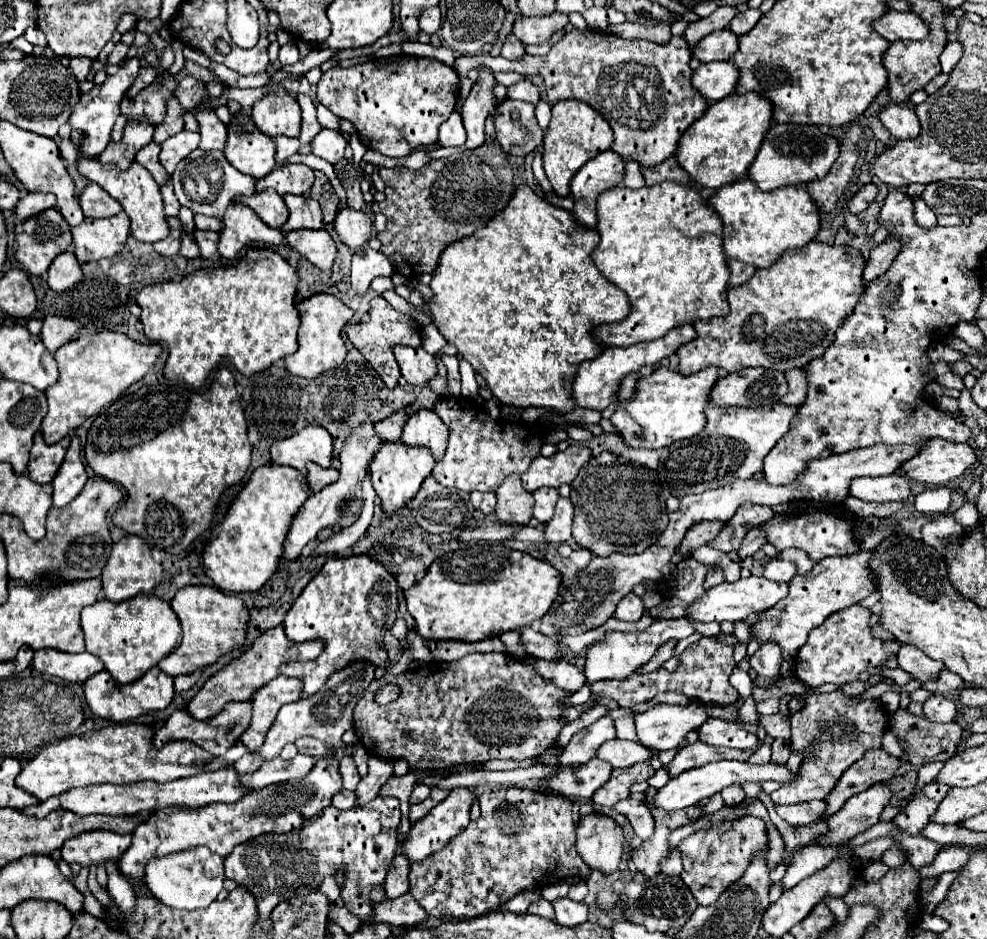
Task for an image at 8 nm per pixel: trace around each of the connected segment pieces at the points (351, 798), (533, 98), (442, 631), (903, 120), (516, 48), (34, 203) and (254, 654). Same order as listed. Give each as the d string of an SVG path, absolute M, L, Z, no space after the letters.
M341 790L333 796L333 802L331 802L335 808L339 810L349 810L355 806L355 792L349 792L349 790Z
M523 78L517 84L509 86L507 88L507 96L511 100L523 100L523 102L531 102L531 104L537 104L541 100L539 88L531 80L527 80L527 78Z
M469 544L437 558L429 566L425 578L405 590L405 600L407 612L415 618L415 630L425 640L481 642L507 630L519 630L543 618L559 592L559 584L561 574L551 564L529 556L527 552L511 550L501 544Z
M889 104L881 114L879 114L881 122L885 124L885 128L897 138L897 140L915 140L921 132L919 126L919 118L915 114L913 108L909 106L897 106L897 104Z
M509 34L505 44L503 44L503 50L501 50L501 56L507 58L507 60L515 60L515 58L521 58L525 54L523 50L523 42L515 38L515 34Z
M29 192L19 200L19 204L15 208L17 220L23 222L23 220L27 220L27 218L31 218L31 216L35 216L35 214L39 214L39 212L51 208L51 206L55 206L55 202L57 202L57 198L53 194L41 194L41 192L31 194Z
M283 626L271 628L265 634L261 634L253 646L249 650L245 650L239 658L235 658L231 664L227 664L221 672L217 672L215 676L211 676L203 688L191 698L187 712L189 716L193 716L195 720L207 720L213 718L217 712L221 712L221 708L227 702L243 702L249 700L251 694L261 688L263 684L267 684L269 680L273 680L275 676L279 676L277 668L283 662L293 662L293 660L315 660L319 656L319 652L323 650L323 644L315 644L315 642L307 642L307 644L291 644L285 636Z

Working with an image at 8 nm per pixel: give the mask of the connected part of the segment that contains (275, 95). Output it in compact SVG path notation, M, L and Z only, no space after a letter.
M279 88L253 104L253 120L257 128L271 138L297 138L301 128L301 110L289 92Z

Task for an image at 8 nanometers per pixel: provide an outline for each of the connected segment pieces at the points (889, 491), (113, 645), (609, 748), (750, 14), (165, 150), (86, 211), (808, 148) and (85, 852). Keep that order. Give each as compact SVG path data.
M901 474L859 476L849 482L849 494L863 502L905 502L911 494L909 480Z
M137 594L125 602L97 600L83 608L81 626L87 652L101 658L105 670L109 670L109 674L121 684L135 682L151 666L157 666L157 662L173 652L181 640L177 614L167 600L161 600L155 594Z
M615 738L607 740L597 750L597 758L609 762L611 768L627 768L631 764L637 764L639 760L651 760L651 752L637 742Z
M749 8L749 10L745 10L745 12L739 12L739 14L731 20L729 28L731 28L731 32L735 32L737 36L743 36L745 32L749 32L749 30L757 24L759 18L761 18L761 12Z
M179 132L171 138L167 138L163 144L161 144L161 154L159 154L159 160L161 164L165 166L165 170L169 174L173 174L173 168L189 154L193 152L195 148L199 146L199 132Z
M89 182L79 194L79 206L85 218L107 218L123 210L117 200L111 200L111 196L107 196L107 192L93 182Z
M771 124L761 148L747 170L749 180L753 180L759 190L769 192L781 186L807 184L811 180L823 178L833 162L837 160L839 144L837 138L829 134L823 126L795 126L795 124Z
M91 830L81 836L67 840L61 846L61 858L69 864L77 862L79 866L99 864L101 860L119 860L119 856L129 848L131 834L119 834L113 830Z

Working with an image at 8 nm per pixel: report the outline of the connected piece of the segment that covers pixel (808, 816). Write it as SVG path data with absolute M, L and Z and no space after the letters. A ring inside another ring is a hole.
M811 800L807 804L789 804L789 806L775 806L777 814L791 826L807 826L815 822L823 812L823 800Z

